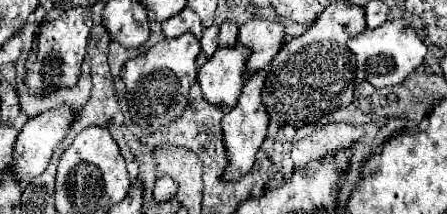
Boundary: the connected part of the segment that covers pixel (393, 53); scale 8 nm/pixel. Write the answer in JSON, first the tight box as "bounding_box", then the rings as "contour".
{"bounding_box":[349,18,427,88],"contour":[[[407,18],[387,20],[375,30],[367,28],[365,32],[361,32],[353,40],[349,40],[349,48],[357,56],[357,66],[365,72],[367,80],[375,88],[401,84],[413,70],[417,70],[419,64],[423,64],[423,58],[427,54],[427,46],[417,36],[417,32],[413,30],[413,26]]]}

